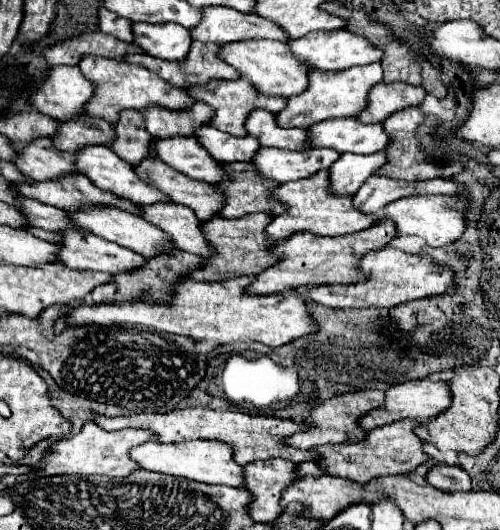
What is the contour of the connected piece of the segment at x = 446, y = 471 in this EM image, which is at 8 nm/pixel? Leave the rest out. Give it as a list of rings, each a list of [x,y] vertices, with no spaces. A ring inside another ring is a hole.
[[[435,465],[429,475],[427,483],[439,491],[455,493],[455,491],[471,491],[471,477],[461,467],[449,465]]]

